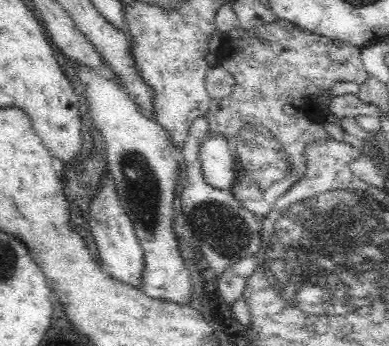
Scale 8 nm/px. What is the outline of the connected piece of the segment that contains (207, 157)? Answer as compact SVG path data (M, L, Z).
M208 133L199 149L203 178L214 189L230 191L235 182L233 157L226 139L220 134Z

